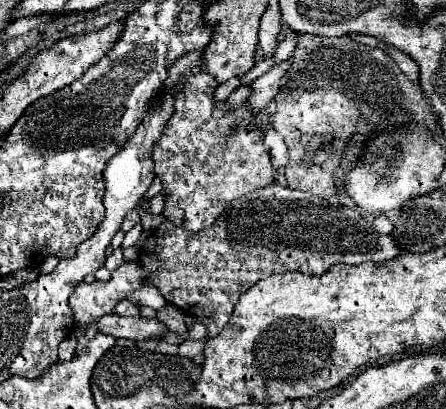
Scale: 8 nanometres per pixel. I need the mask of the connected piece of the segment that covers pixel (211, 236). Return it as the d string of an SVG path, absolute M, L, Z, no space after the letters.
M277 182L245 194L237 200L233 200L233 206L229 206L217 222L209 230L201 230L201 234L189 234L189 230L177 230L169 220L165 220L143 244L141 254L133 262L123 262L117 270L111 272L111 278L107 282L79 282L69 296L69 306L73 312L73 318L77 324L93 324L93 318L113 314L113 308L117 302L121 302L129 292L139 290L145 284L153 284L167 302L175 304L181 312L195 316L201 320L209 336L217 336L223 326L229 322L229 316L239 302L239 296L249 290L255 282L261 278L283 274L283 272L303 272L321 276L335 264L349 264L359 266L363 262L373 262L375 266L385 264L387 260L393 260L401 256L405 250L397 244L393 234L379 234L371 222L367 222L365 216L361 216L357 210L347 206L333 206L327 200L321 200L309 192L293 190L289 186L281 186Z

